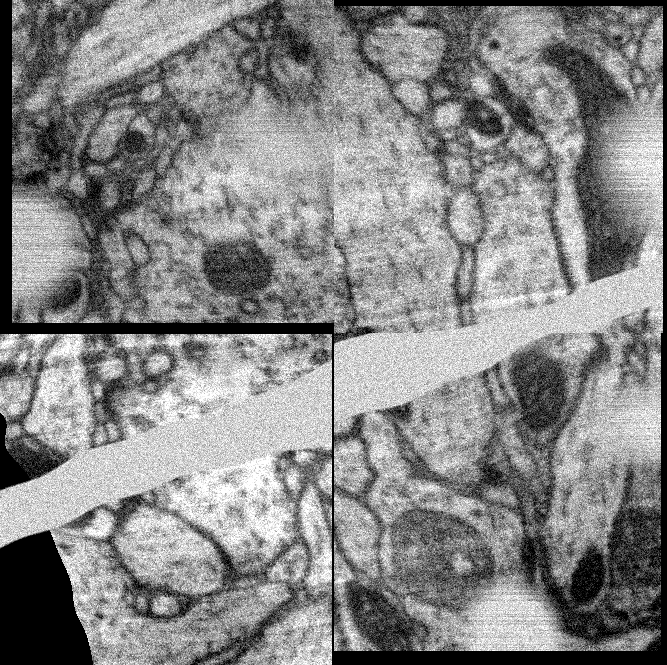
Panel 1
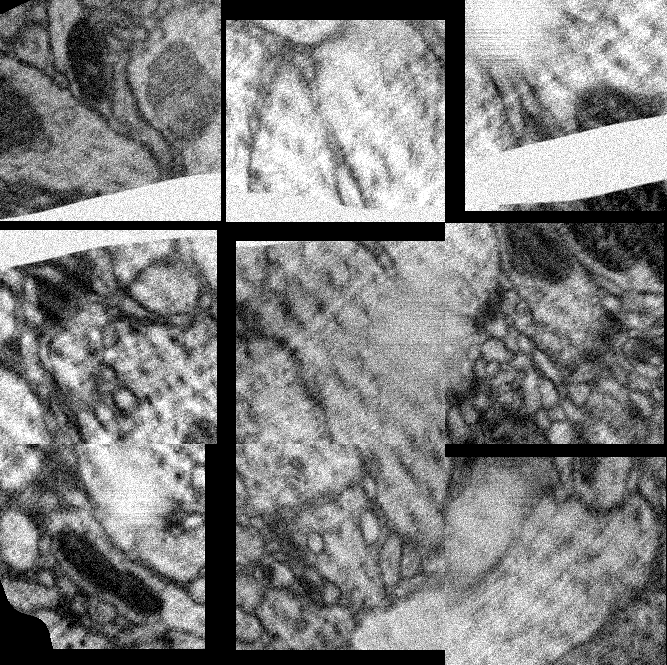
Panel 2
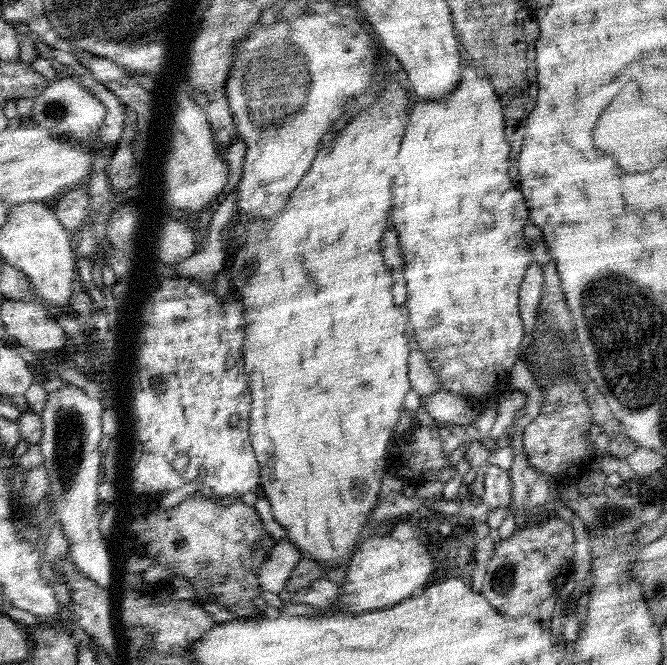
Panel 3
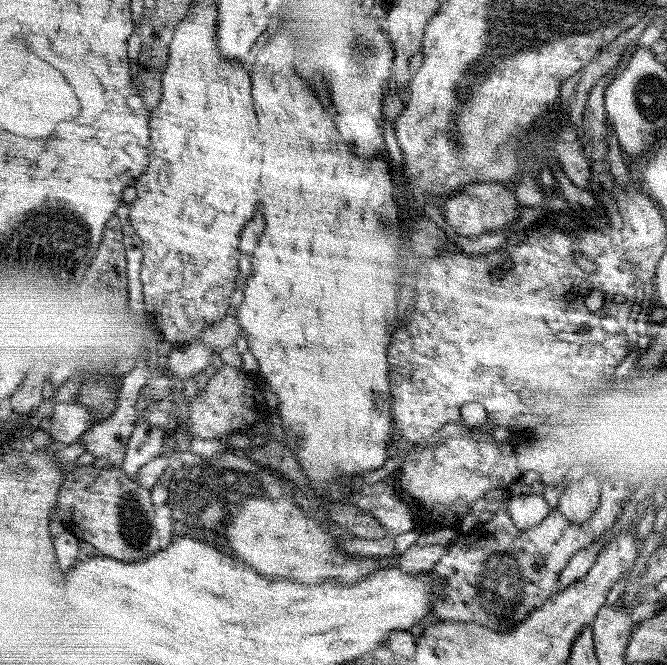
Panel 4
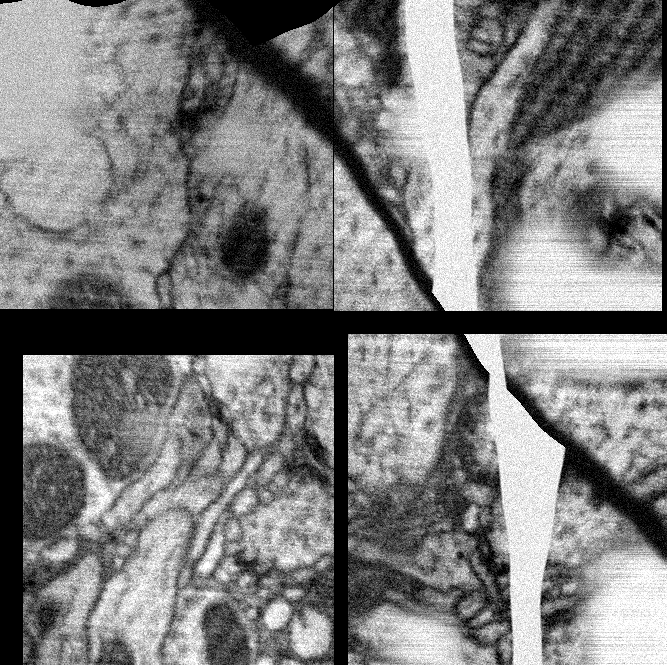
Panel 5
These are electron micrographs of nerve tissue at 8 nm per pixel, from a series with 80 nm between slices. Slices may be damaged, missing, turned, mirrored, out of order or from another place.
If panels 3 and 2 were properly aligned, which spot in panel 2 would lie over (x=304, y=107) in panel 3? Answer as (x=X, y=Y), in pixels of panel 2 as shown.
(x=212, y=95)

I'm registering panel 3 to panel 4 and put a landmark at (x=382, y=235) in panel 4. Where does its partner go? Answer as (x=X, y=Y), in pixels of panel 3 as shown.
(x=254, y=277)

